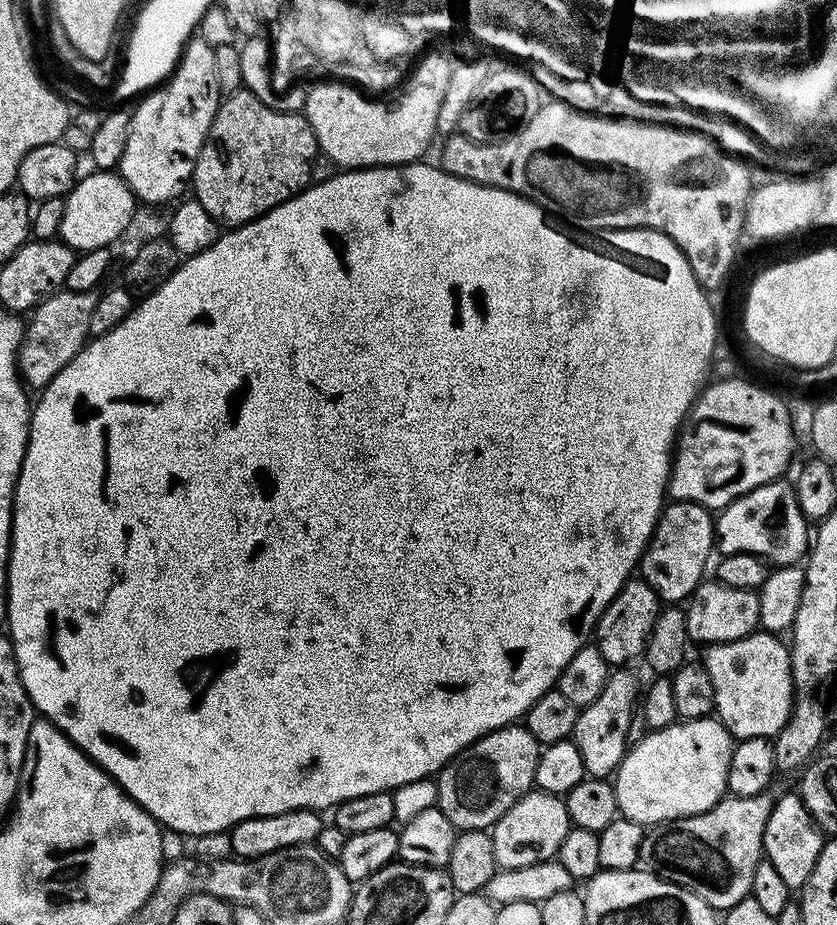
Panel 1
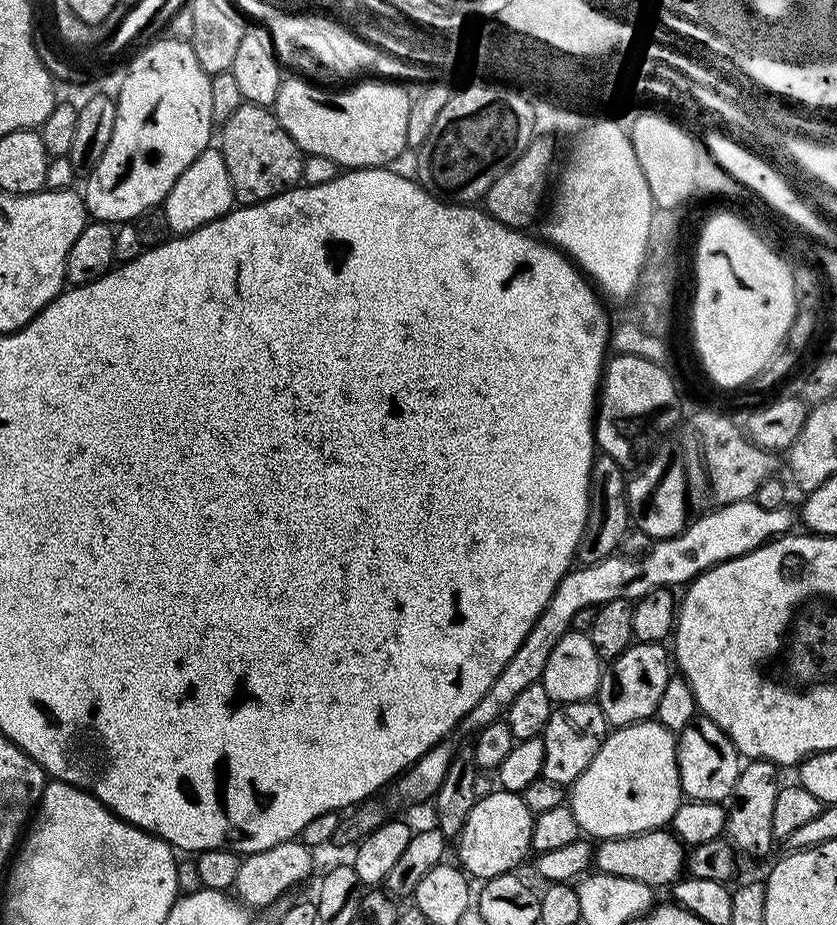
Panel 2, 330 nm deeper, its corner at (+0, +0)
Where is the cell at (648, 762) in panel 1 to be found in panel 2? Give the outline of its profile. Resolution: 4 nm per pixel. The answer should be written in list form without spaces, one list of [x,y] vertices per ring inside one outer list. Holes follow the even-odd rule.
[[[655,719],[609,731],[594,762],[570,788],[570,807],[581,833],[592,838],[633,836],[671,825],[682,802],[676,742],[674,733]]]

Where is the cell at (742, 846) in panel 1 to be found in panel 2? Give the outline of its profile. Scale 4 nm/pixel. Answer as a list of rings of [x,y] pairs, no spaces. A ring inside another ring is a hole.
[[[656,828],[653,832],[639,832],[633,836],[610,836],[601,839],[594,848],[594,868],[597,872],[614,874],[618,878],[634,878],[634,882],[649,884],[656,890],[659,889],[659,884],[668,886],[681,879],[685,871],[685,857],[686,848],[680,843],[680,839],[670,830]]]

